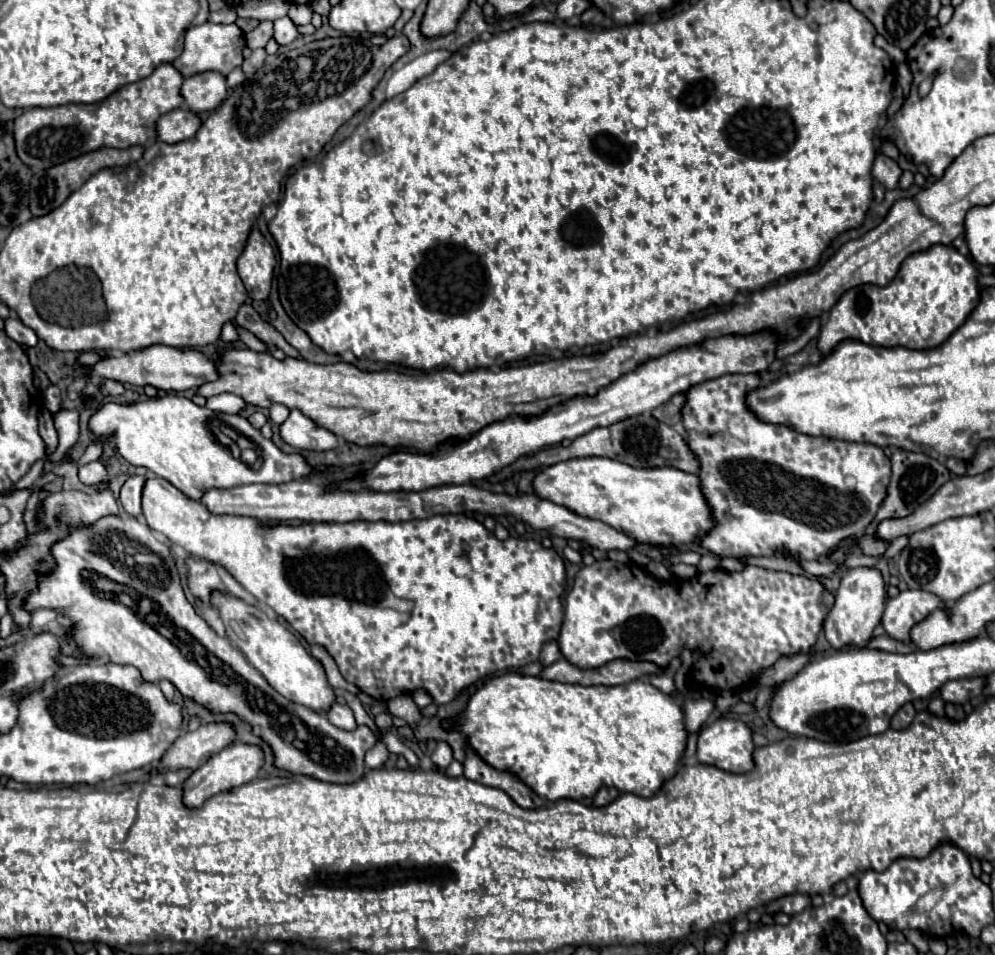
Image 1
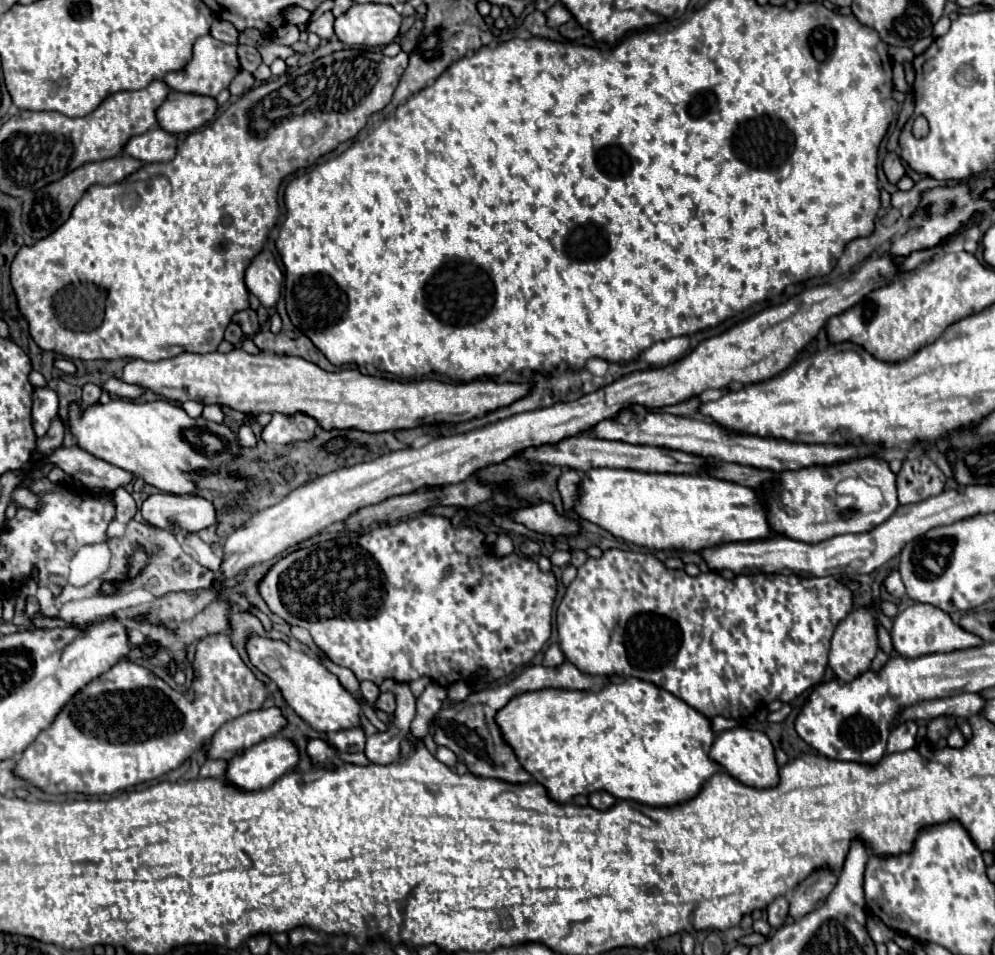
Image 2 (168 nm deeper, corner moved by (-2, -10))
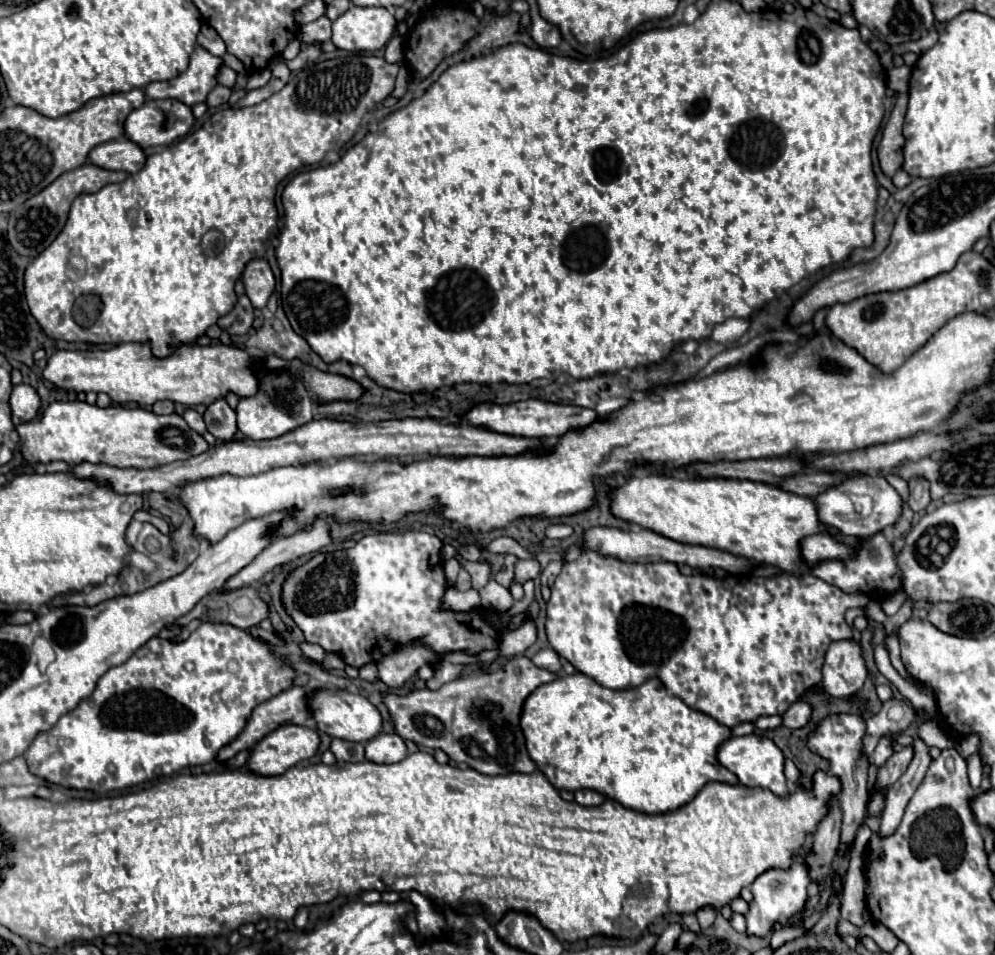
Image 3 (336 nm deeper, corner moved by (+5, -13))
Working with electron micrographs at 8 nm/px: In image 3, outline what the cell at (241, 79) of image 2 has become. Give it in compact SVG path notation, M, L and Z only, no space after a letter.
M217 86L209 92L207 96L207 104L209 106L223 106L225 102L229 102L229 96L231 96L231 90L225 88L225 86Z

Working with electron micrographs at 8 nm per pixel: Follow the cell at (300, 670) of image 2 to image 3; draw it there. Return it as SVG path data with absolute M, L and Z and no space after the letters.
M321 688L313 698L309 698L309 710L313 710L315 728L333 738L349 742L367 742L381 730L381 714L377 708L361 694L351 694L341 688Z

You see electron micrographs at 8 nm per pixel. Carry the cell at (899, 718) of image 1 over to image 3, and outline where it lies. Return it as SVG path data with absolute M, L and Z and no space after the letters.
M883 736L875 748L875 766L881 766L891 754L893 754L893 742L895 738L893 736Z

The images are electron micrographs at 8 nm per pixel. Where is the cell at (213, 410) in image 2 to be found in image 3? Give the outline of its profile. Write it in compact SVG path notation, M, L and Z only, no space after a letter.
M187 410L185 414L183 414L183 418L187 420L187 424L195 430L195 432L199 432L199 434L203 434L205 432L205 422L203 422L203 416L197 412L197 410Z

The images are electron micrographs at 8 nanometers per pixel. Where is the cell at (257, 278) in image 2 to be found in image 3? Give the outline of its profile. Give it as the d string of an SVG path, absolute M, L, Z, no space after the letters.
M263 258L251 260L243 270L243 284L245 284L245 292L251 304L261 310L275 290L275 276L267 260Z

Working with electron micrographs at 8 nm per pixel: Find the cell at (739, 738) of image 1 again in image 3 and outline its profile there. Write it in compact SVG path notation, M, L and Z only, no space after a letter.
M747 734L747 736L731 736L727 738L719 750L717 750L719 762L731 770L741 784L751 786L751 788L765 788L771 790L777 796L787 796L787 782L783 774L783 752L765 736L757 734Z

